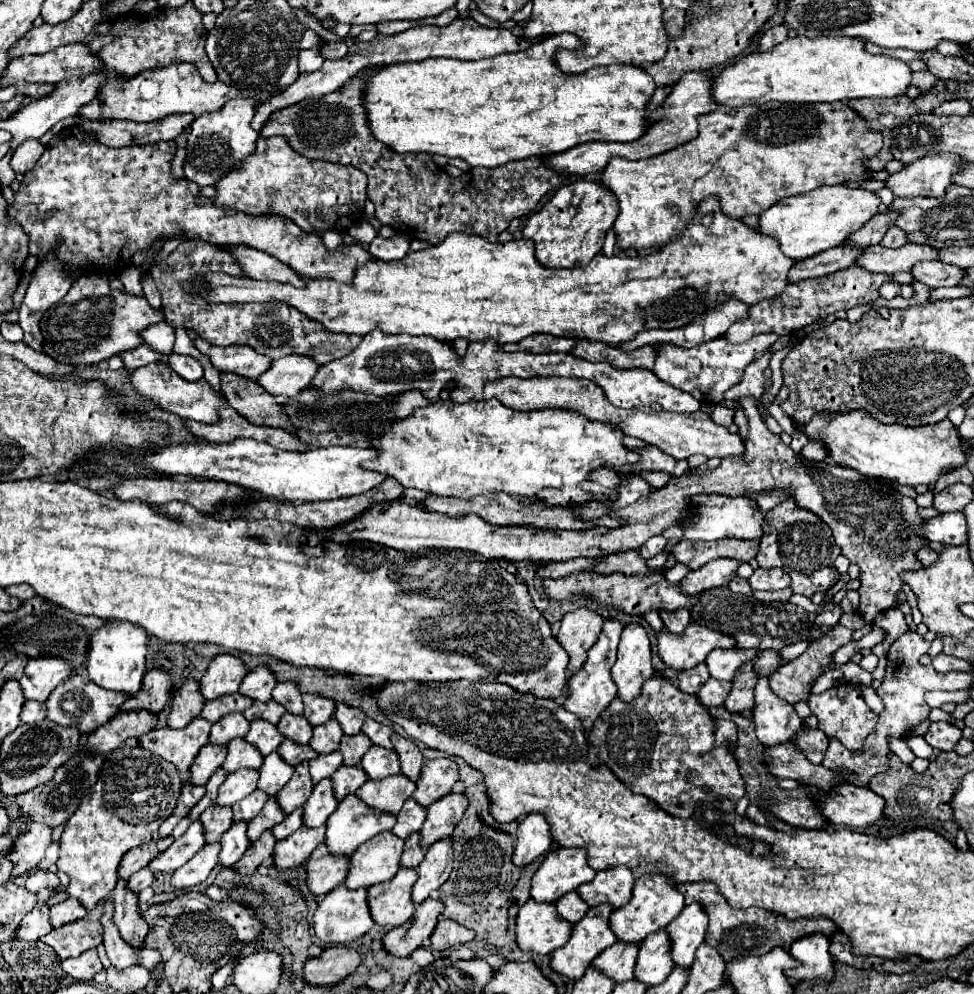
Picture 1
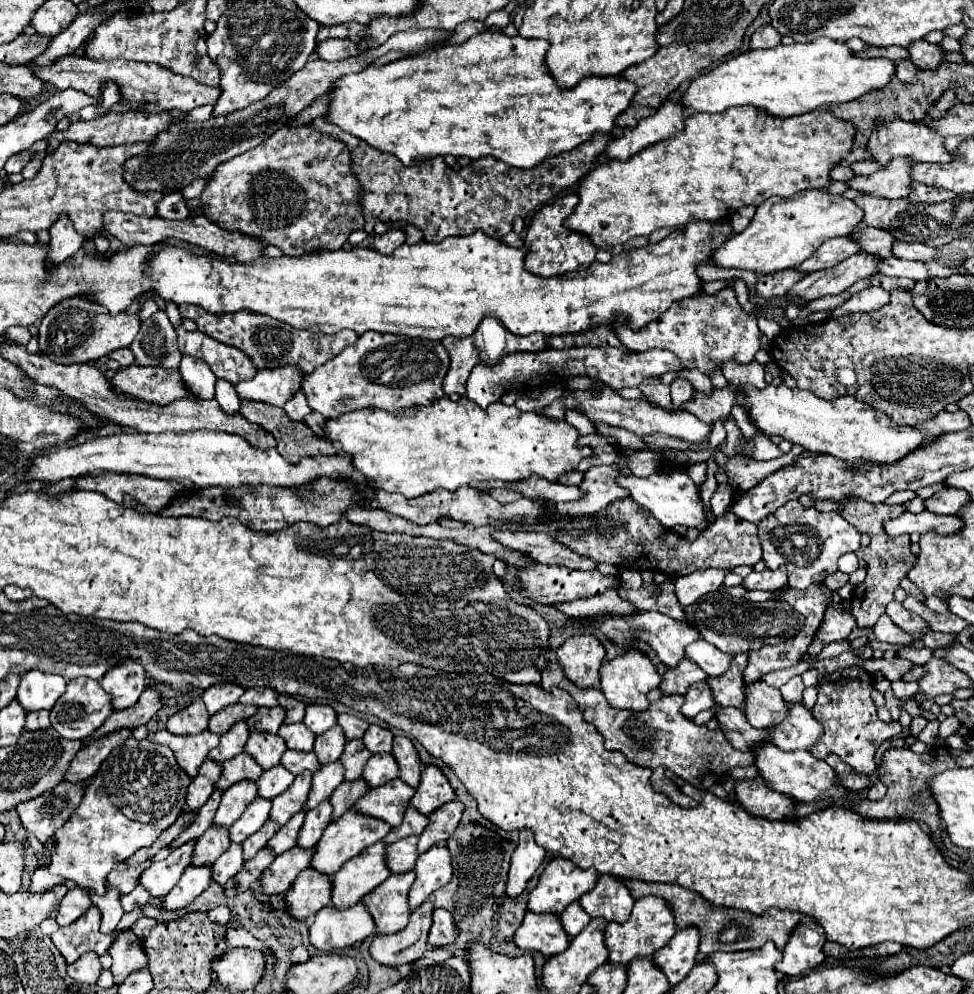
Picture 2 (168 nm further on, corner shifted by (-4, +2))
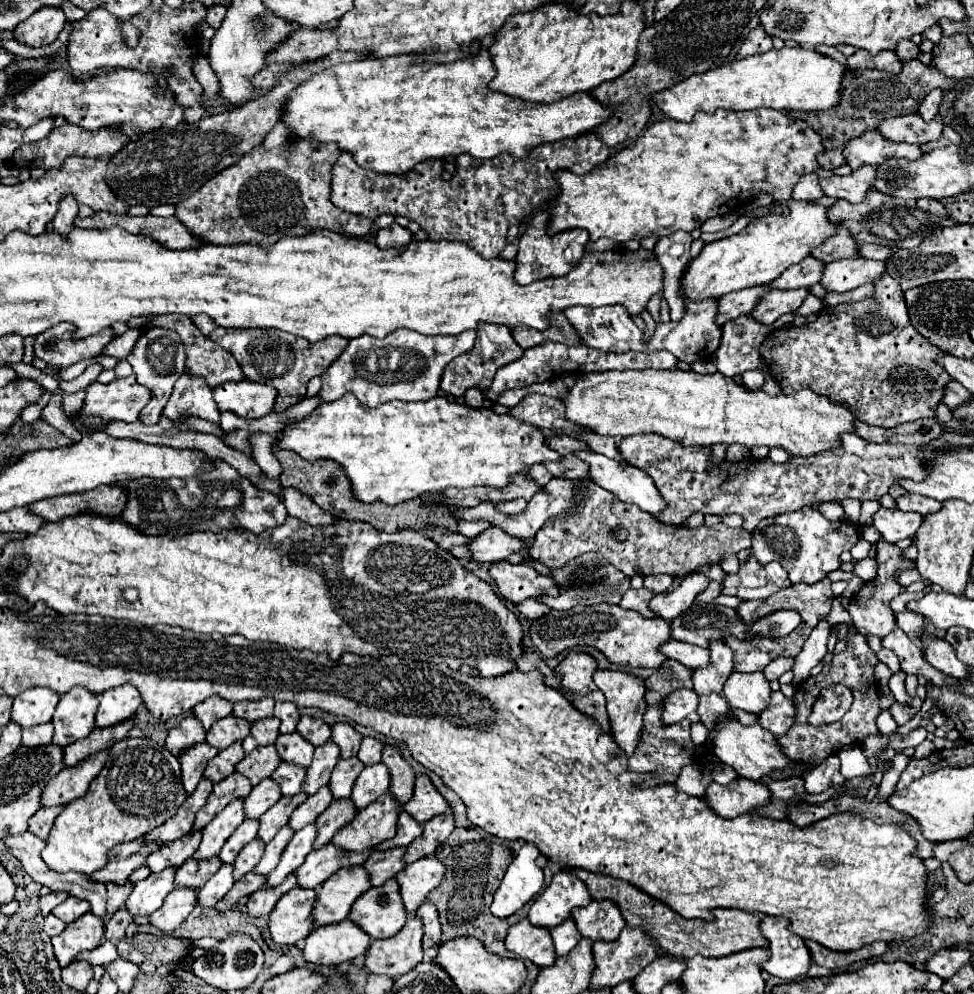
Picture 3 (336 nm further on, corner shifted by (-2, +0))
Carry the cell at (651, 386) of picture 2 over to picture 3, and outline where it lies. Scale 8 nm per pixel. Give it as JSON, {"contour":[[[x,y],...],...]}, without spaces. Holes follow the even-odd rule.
{"contour":[[[604,371],[604,373],[586,373],[578,377],[574,387],[562,397],[566,405],[566,419],[578,427],[592,429],[598,435],[610,437],[630,437],[636,433],[658,433],[670,439],[678,439],[686,445],[712,447],[718,443],[740,443],[746,447],[766,445],[766,447],[782,447],[790,455],[816,455],[820,451],[830,451],[838,447],[838,435],[854,433],[854,415],[830,399],[816,395],[810,389],[802,389],[790,395],[770,397],[764,391],[746,391],[744,385],[736,385],[730,377],[722,373],[714,375],[698,375],[694,371]]]}

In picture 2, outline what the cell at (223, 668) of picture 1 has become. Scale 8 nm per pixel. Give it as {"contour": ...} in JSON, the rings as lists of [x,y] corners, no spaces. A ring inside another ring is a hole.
{"contour":[[[216,683],[212,687],[208,687],[202,695],[204,703],[206,703],[206,709],[210,715],[214,715],[216,711],[220,711],[222,707],[226,705],[232,705],[240,699],[240,695],[244,693],[242,687],[234,685],[234,683]]]}

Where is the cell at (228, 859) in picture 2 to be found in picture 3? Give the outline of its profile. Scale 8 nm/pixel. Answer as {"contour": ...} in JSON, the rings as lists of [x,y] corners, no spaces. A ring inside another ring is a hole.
{"contour":[[[222,865],[222,867],[218,869],[218,873],[198,891],[198,895],[196,895],[198,905],[204,907],[204,909],[214,907],[214,905],[230,891],[232,885],[234,885],[234,879],[232,879],[232,865],[230,865],[230,867]]]}

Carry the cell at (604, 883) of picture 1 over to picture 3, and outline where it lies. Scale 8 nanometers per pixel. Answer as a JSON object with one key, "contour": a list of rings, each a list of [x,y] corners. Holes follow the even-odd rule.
{"contour":[[[592,901],[588,907],[572,911],[572,919],[582,937],[592,941],[614,941],[626,925],[618,907],[614,907],[610,901]]]}

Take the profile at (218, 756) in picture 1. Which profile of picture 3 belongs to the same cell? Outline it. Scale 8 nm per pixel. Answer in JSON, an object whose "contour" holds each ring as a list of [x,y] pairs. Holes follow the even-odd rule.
{"contour":[[[202,779],[202,783],[198,783],[196,791],[182,803],[182,807],[178,809],[178,813],[168,819],[164,825],[148,831],[146,835],[142,835],[144,843],[158,843],[158,845],[168,845],[184,835],[188,835],[192,831],[194,825],[194,817],[196,813],[206,805],[206,799],[212,791],[212,783],[208,779]]]}

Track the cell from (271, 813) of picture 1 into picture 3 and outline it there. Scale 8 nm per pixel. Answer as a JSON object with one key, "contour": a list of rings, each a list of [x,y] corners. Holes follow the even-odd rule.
{"contour":[[[254,839],[250,845],[246,845],[246,847],[238,853],[238,857],[236,857],[236,861],[234,861],[234,881],[240,881],[246,873],[254,871],[254,867],[258,865],[262,853],[264,853],[264,843],[258,843],[258,841]]]}

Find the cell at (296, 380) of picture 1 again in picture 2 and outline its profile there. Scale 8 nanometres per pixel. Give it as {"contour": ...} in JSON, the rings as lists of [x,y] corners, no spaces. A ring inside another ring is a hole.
{"contour":[[[296,365],[260,369],[254,379],[242,381],[236,385],[236,391],[242,399],[264,401],[276,407],[284,407],[302,389],[302,373]]]}

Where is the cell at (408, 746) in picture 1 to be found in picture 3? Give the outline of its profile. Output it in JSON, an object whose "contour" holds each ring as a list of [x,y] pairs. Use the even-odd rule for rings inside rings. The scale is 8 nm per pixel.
{"contour":[[[392,745],[384,747],[382,753],[382,763],[388,767],[390,771],[390,789],[388,793],[398,801],[398,803],[406,803],[412,797],[412,789],[414,789],[414,771],[412,767],[402,759],[400,751]]]}

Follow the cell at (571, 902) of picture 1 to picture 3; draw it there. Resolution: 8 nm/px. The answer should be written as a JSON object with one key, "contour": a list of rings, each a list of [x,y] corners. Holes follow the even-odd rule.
{"contour":[[[568,919],[566,923],[560,923],[558,927],[550,929],[550,935],[554,939],[554,947],[556,947],[558,957],[568,955],[578,945],[578,941],[582,939],[582,935],[578,935],[578,929],[574,927],[572,919]]]}

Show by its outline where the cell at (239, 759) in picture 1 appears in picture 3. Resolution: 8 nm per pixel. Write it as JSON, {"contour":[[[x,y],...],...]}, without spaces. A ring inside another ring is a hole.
{"contour":[[[238,773],[230,775],[230,779],[224,779],[222,783],[216,783],[206,805],[196,815],[196,823],[194,823],[192,831],[200,831],[202,827],[206,827],[214,819],[214,815],[220,813],[230,801],[244,799],[250,795],[250,791],[252,791],[250,779],[246,779],[244,775],[238,775]]]}

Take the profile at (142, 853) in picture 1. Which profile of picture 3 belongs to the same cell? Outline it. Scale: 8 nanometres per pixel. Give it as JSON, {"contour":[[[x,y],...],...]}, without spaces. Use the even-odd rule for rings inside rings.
{"contour":[[[130,881],[126,885],[114,885],[114,883],[106,885],[108,887],[108,905],[106,905],[106,911],[110,915],[116,913],[126,903],[126,899],[130,895],[130,885],[132,885]]]}

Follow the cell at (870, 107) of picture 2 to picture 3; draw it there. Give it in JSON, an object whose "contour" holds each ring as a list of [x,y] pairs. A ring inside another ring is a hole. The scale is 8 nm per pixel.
{"contour":[[[918,59],[902,63],[902,71],[900,73],[888,73],[888,71],[878,71],[878,69],[846,69],[844,71],[844,79],[842,79],[842,87],[840,87],[840,101],[838,107],[830,107],[830,111],[792,111],[786,109],[784,113],[790,119],[802,119],[806,121],[820,137],[822,137],[822,145],[824,145],[824,153],[818,157],[818,165],[822,169],[836,169],[840,165],[844,165],[844,145],[862,135],[868,129],[876,129],[878,123],[886,117],[896,117],[900,113],[910,113],[916,111],[918,103],[922,101],[922,87],[934,89],[944,85],[942,83],[942,75],[938,75],[938,71],[934,71],[934,67],[928,65],[926,69],[926,85],[924,85],[924,73],[922,73],[922,63]]]}

